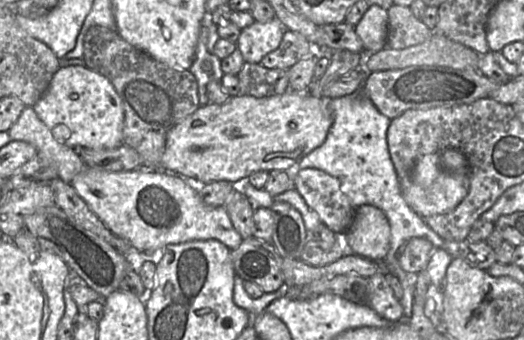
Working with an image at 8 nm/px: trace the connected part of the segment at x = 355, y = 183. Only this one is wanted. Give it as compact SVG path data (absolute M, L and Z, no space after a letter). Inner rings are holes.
M363 87L351 95L332 99L329 107L333 112L333 124L324 143L303 157L298 163L298 168L320 169L338 178L342 192L349 197L354 208L368 204L384 212L390 225L391 237L390 249L382 265L385 272L397 276L401 283L403 318L399 322L407 322L412 315L417 274L402 269L397 249L413 237L428 239L435 249L442 248L445 240L434 232L403 198L400 180L387 143L387 131L392 119L379 112L370 98L363 93Z

